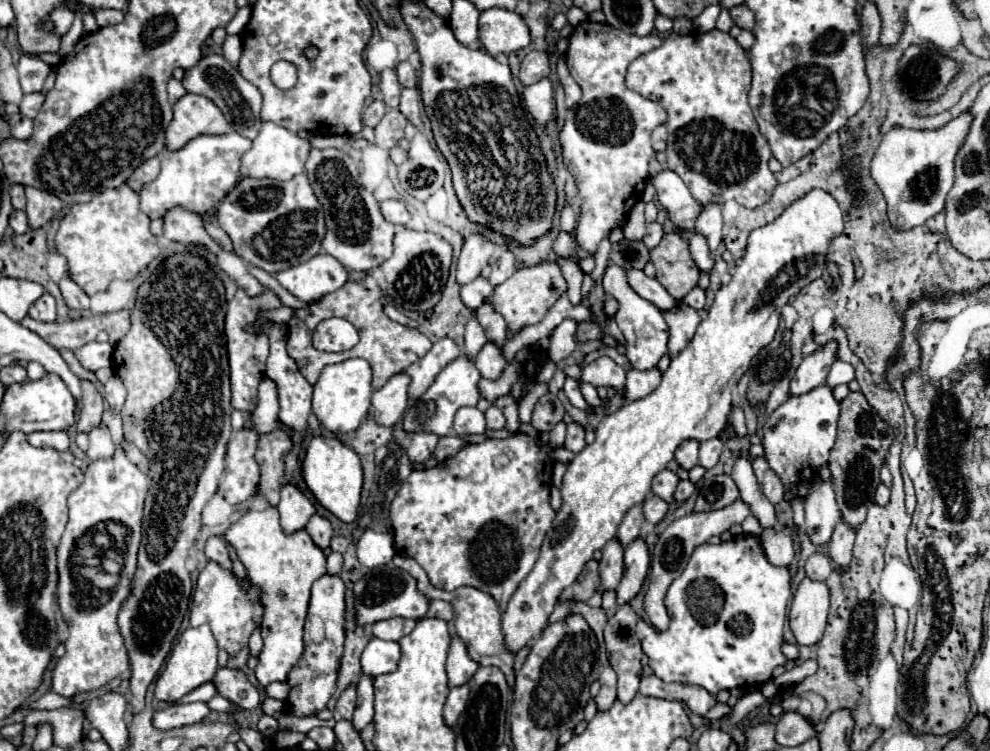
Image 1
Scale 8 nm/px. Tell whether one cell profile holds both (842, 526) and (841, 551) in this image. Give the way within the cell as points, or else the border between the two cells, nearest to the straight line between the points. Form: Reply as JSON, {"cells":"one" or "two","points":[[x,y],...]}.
{"cells":"one","points":[[846,541]]}

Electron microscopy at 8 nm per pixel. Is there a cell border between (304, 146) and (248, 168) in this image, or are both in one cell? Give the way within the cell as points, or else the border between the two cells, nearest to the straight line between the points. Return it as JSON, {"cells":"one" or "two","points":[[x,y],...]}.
{"cells":"one","points":[[295,142]]}

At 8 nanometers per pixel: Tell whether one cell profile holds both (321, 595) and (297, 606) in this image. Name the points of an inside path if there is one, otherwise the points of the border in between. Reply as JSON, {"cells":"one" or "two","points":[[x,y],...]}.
{"cells":"two","points":[[298,661],[304,653],[303,629],[306,616],[308,615],[311,589],[314,582],[327,573]]}

